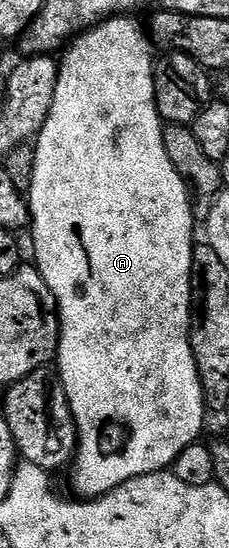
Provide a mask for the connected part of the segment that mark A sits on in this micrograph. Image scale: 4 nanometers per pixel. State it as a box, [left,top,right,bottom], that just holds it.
[28,16,208,500]

